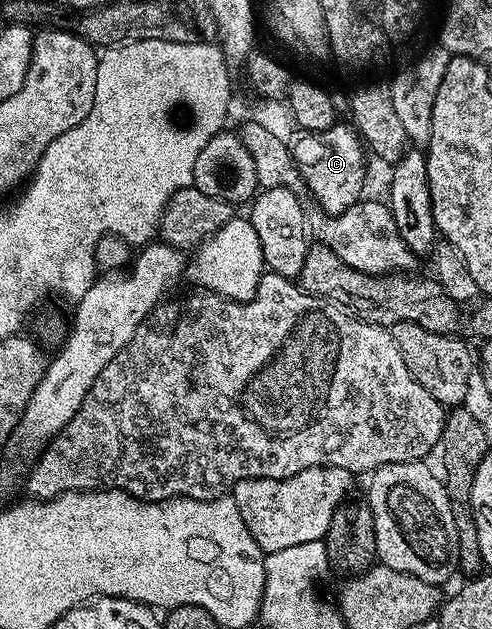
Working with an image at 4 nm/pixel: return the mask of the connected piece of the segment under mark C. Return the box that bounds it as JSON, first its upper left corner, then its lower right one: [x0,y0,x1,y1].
[290,122,366,216]

